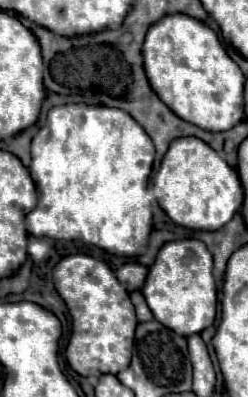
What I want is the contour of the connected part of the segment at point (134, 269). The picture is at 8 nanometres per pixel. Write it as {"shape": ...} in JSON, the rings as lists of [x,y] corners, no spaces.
{"shape":[[[125,263],[117,271],[117,279],[129,293],[139,291],[143,287],[143,281],[147,279],[147,267],[143,267],[139,263]]]}

